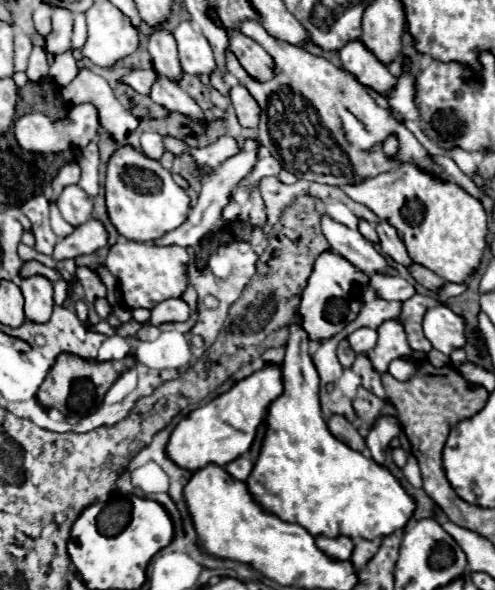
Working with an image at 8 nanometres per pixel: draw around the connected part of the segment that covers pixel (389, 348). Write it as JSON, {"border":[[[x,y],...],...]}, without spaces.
{"border":[[[388,320],[378,328],[378,344],[376,348],[370,352],[370,360],[372,366],[376,368],[376,372],[384,374],[388,370],[388,364],[400,356],[414,356],[420,358],[424,354],[412,352],[412,348],[408,346],[404,328],[396,322],[396,320]]]}

